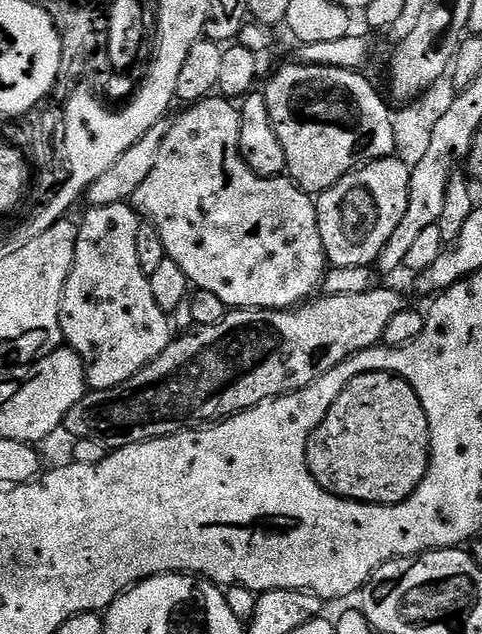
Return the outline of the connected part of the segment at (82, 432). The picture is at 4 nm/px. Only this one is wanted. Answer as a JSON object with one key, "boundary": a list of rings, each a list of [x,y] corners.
{"boundary":[[[377,285],[372,290],[363,293],[351,293],[350,295],[325,293],[320,297],[314,297],[308,300],[308,302],[298,306],[296,309],[287,311],[267,311],[264,309],[230,310],[220,323],[202,326],[200,329],[194,330],[194,335],[185,335],[182,339],[181,336],[174,338],[165,352],[159,357],[155,357],[155,361],[151,361],[139,373],[135,373],[135,377],[123,381],[123,385],[113,387],[110,391],[89,391],[86,393],[67,413],[63,424],[63,431],[66,431],[69,435],[73,435],[72,438],[74,440],[99,439],[109,441],[112,435],[117,435],[117,441],[115,441],[116,446],[126,447],[132,443],[145,443],[148,439],[161,439],[165,435],[175,435],[179,431],[197,429],[202,425],[212,424],[214,421],[228,419],[229,416],[235,415],[239,411],[246,411],[255,405],[259,405],[265,399],[276,399],[277,396],[284,395],[287,391],[303,389],[307,385],[311,385],[311,381],[315,381],[323,373],[335,369],[335,365],[339,365],[347,357],[351,357],[368,347],[378,346],[385,338],[385,330],[391,321],[391,317],[395,317],[395,313],[399,313],[402,309],[403,303],[401,303],[399,292],[392,291],[389,287],[380,287],[380,285]]]}

